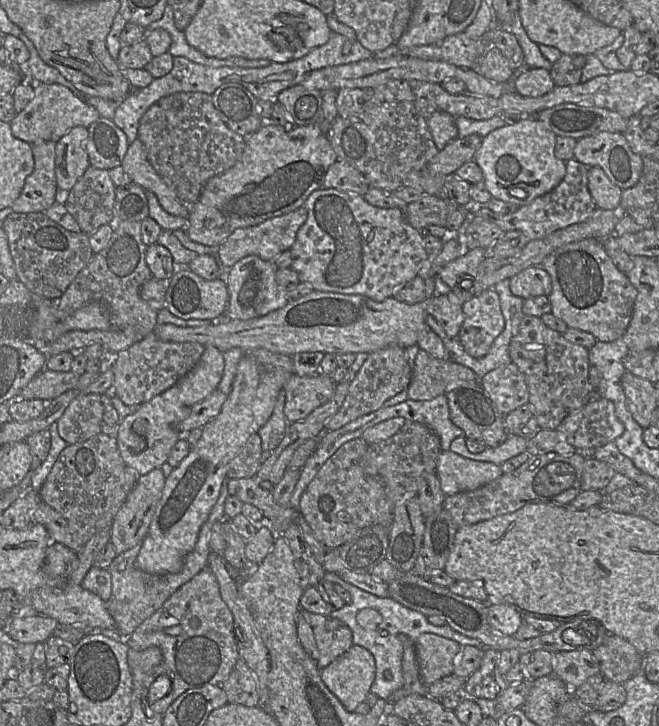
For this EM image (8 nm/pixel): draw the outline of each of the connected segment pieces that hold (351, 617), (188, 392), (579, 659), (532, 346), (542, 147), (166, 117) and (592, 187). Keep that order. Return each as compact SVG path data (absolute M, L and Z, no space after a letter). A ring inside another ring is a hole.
M326 572L323 579L341 585L351 596L351 602L340 609L334 609L329 615L329 618L336 618L342 621L345 626L351 629L353 643L366 648L374 656L376 676L370 688L370 693L377 695L379 698L387 701L393 693L400 689L404 684L402 656L404 642L407 638L415 641L417 637L423 633L432 633L452 639L461 646L484 648L484 645L480 640L465 636L452 629L448 624L444 626L435 626L428 621L423 613L407 608L391 597L379 597L366 592L341 579L338 573ZM365 608L375 609L382 615L383 622L377 630L364 629L357 623L357 613Z
M205 346L200 360L191 371L166 391L139 405L133 414L117 424L117 446L128 466L140 475L145 475L167 462L171 449L182 438L178 424L190 415L195 404L209 397L218 388L224 366L223 352L214 346Z
M589 650L562 651L553 654L553 673L573 690L589 677L599 674L600 667Z
M524 315L519 325L518 334L509 345L510 358L524 374L529 392L529 404L540 429L556 430L562 420L573 411L581 408L593 398L589 382L589 349L566 340L563 335L547 327L541 317Z
M537 117L521 119L497 128L483 137L476 151L475 161L483 171L483 182L492 197L510 202L518 207L530 204L535 198L554 189L565 177L566 163L555 155L557 135Z
M177 92L158 100L145 112L145 114L140 119L138 127L138 139L142 142L147 158L155 171L159 174L163 181L174 191L178 200L188 210L188 212L190 212L196 205L200 197L201 190L206 181L231 168L240 159L246 143L246 138L231 130L221 119L213 104L212 96L203 92Z
M589 167L588 189L598 208L617 210L621 204L622 191L613 184L600 167Z

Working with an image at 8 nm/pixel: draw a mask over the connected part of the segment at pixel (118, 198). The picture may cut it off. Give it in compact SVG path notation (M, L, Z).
M136 183L116 188L114 203L114 221L142 221L149 215L146 191Z

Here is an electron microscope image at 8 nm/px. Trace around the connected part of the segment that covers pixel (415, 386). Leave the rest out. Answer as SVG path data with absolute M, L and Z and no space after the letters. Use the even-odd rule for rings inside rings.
M420 348L413 363L412 379L407 391L410 399L431 400L444 395L447 386L455 380L479 382L479 379L470 368L451 359L434 358Z

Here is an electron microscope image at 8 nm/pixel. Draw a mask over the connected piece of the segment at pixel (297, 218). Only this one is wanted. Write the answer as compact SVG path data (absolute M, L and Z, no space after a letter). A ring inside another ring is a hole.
M304 206L287 214L270 218L256 226L236 229L216 249L216 257L226 269L231 268L240 259L256 255L263 260L273 262L282 252L290 250L295 242L297 231L307 218L307 210Z

